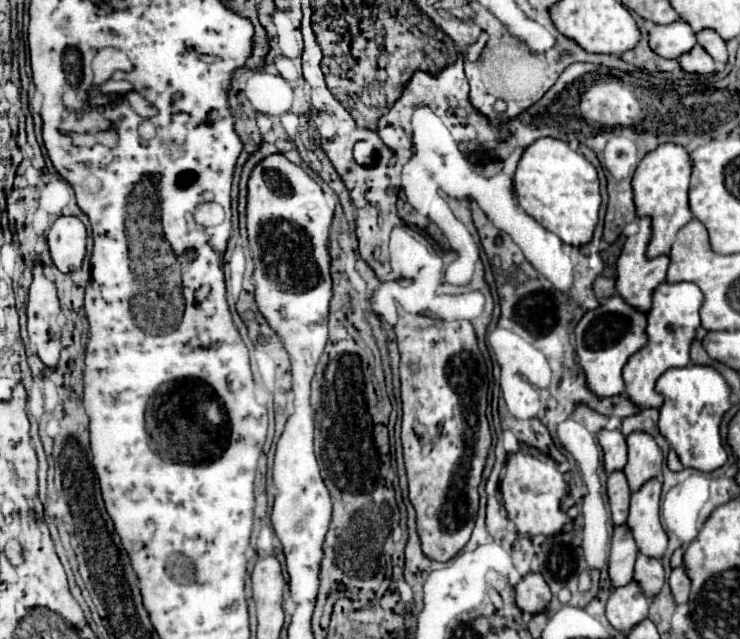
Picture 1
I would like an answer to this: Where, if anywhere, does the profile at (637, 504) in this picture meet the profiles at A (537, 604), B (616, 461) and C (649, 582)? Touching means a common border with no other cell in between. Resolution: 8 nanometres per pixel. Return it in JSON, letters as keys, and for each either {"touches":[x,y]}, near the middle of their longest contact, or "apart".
{"A":"apart","B":"apart","C":{"touches":[650,556]}}

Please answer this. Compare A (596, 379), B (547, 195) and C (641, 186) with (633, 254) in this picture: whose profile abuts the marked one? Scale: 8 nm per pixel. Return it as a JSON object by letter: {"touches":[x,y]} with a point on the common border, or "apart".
{"A":{"touches":[630,303]},"B":"apart","C":{"touches":[650,238]}}

